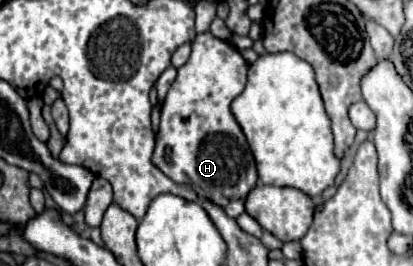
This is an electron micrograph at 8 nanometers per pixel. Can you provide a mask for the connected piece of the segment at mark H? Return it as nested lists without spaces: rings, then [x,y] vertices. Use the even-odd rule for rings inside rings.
[[[210,30],[196,36],[192,44],[192,54],[184,66],[178,68],[178,76],[172,82],[166,100],[160,110],[160,126],[156,134],[156,148],[152,154],[152,162],[176,184],[190,184],[200,200],[210,200],[216,206],[226,206],[234,198],[246,198],[248,192],[256,186],[258,174],[254,156],[248,148],[242,128],[230,112],[232,100],[244,90],[248,74],[248,62],[242,58],[240,50],[230,42],[216,38]],[[170,148],[172,162],[164,160],[164,150]]]

